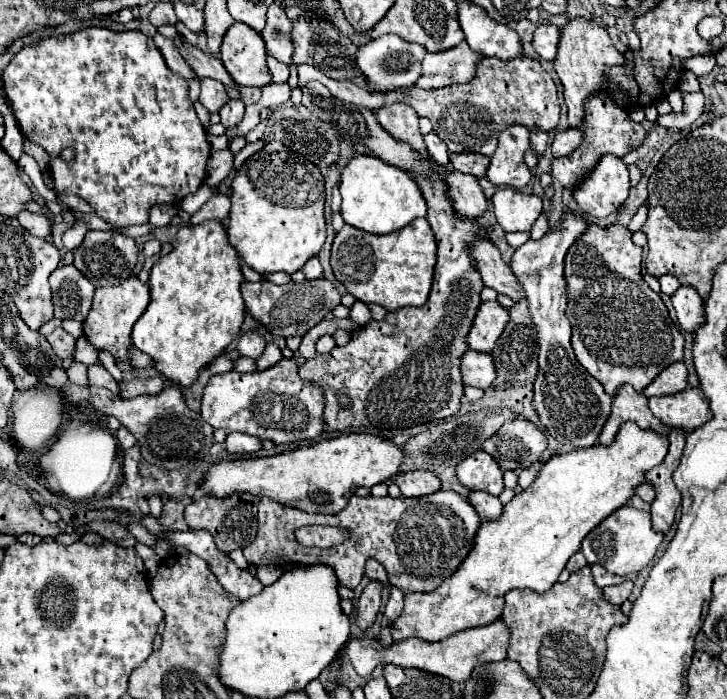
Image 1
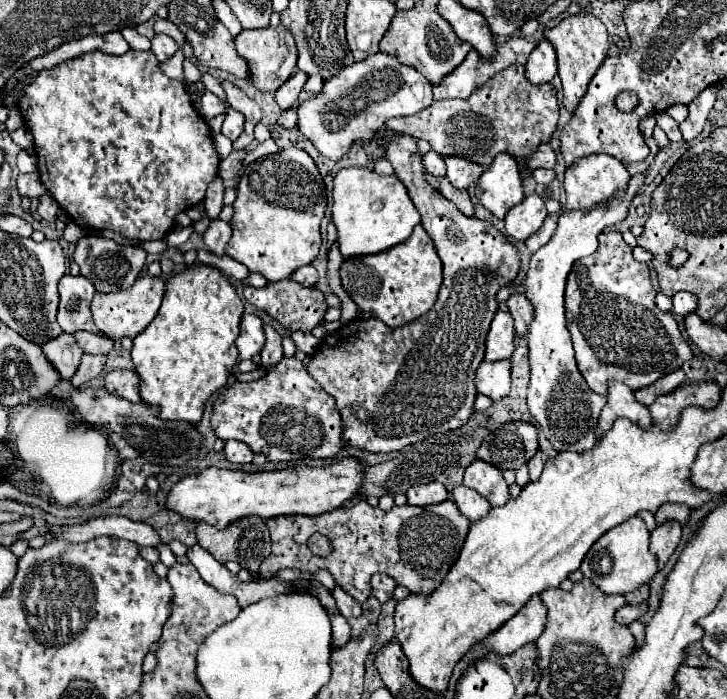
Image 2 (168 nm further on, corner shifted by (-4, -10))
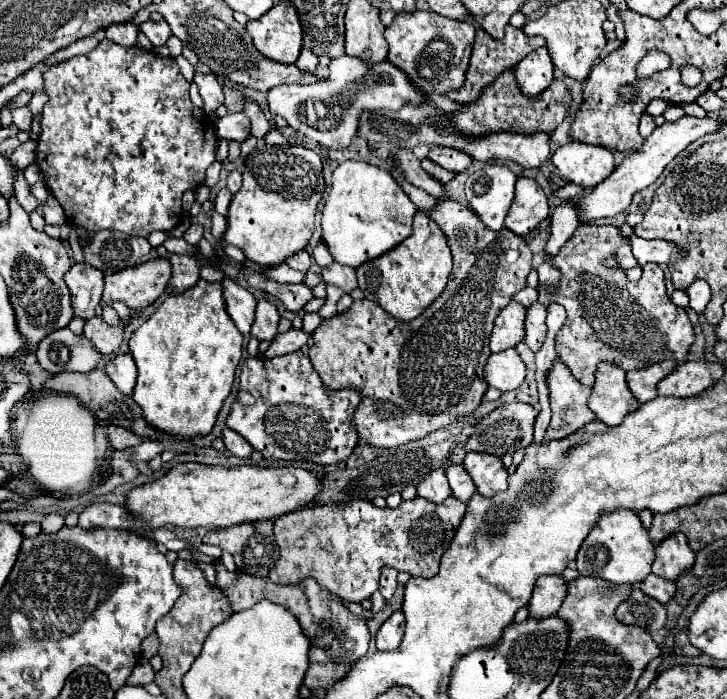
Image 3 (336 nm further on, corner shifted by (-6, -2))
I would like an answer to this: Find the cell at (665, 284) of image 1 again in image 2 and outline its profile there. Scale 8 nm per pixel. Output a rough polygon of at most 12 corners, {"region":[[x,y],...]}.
{"region":[[691,293],[673,295],[673,313],[687,317],[697,311]]}

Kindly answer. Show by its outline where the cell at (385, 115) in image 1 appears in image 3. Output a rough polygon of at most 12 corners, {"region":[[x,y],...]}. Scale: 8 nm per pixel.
{"region":[[437,201],[439,299],[393,319],[361,299],[309,357],[359,391],[359,439],[391,449],[479,407],[493,321],[531,249]]}

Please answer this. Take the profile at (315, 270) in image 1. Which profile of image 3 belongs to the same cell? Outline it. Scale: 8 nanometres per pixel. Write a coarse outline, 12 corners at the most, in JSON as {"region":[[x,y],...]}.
{"region":[[307,251],[291,255],[285,263],[295,271],[307,273],[311,257]]}

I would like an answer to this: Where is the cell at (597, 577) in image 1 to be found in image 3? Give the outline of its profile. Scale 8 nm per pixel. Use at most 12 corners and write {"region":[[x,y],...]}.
{"region":[[653,573],[639,587],[645,595],[667,603],[675,583]]}

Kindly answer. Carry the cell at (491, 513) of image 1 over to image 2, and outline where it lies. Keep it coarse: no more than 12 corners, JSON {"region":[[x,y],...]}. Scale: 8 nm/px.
{"region":[[463,483],[455,485],[453,501],[469,519],[481,519],[491,505]]}

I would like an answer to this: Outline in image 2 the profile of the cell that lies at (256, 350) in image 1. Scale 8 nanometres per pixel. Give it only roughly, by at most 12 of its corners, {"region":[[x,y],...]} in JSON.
{"region":[[243,313],[235,339],[239,359],[263,347],[263,321]]}

